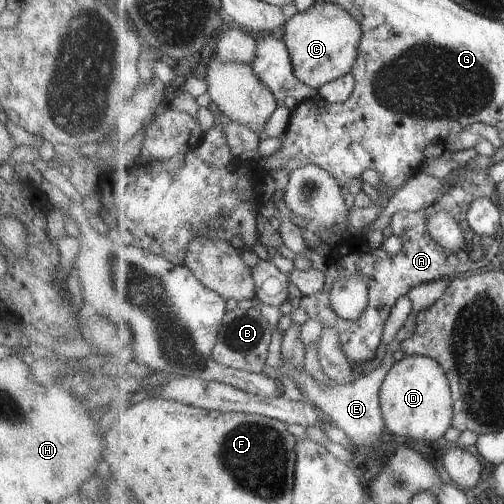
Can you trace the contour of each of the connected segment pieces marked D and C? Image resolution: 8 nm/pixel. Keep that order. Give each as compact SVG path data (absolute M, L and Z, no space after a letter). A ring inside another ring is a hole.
M416 355L395 362L380 391L384 420L391 436L409 442L434 443L454 426L454 399L447 373L439 361Z
M317 1L311 8L289 18L280 36L291 54L294 74L311 89L319 91L325 84L353 71L364 38L364 29L360 21L339 4Z

